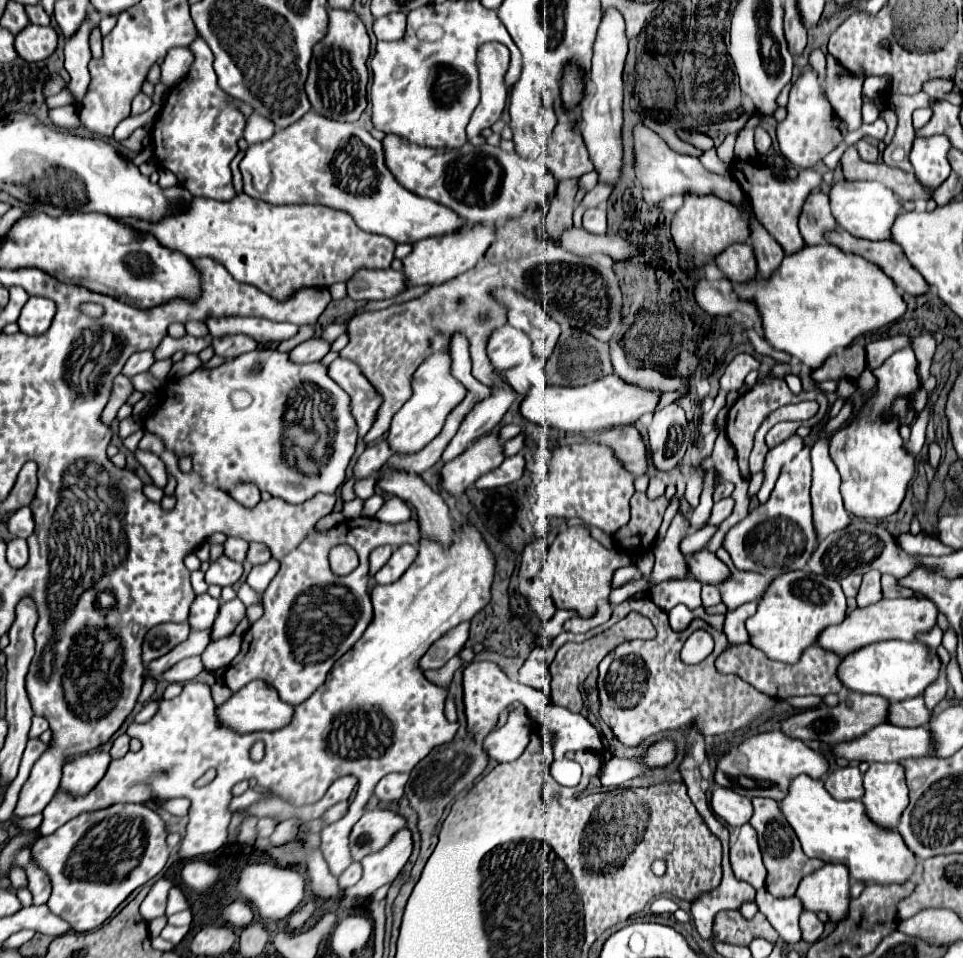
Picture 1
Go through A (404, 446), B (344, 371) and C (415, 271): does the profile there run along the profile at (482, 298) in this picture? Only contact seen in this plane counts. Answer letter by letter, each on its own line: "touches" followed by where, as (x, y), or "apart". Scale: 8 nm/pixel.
A: touches (413, 377)
B: touches (371, 384)
C: touches (474, 264)

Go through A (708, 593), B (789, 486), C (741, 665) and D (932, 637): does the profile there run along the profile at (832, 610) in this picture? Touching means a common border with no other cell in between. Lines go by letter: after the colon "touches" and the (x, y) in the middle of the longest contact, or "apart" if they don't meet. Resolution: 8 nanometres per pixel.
A: apart
B: touches (788, 571)
C: touches (779, 660)
D: apart

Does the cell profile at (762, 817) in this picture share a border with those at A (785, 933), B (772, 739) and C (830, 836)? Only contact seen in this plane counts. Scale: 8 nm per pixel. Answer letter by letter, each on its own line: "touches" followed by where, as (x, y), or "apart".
A: touches (777, 897)
B: touches (765, 797)
C: touches (792, 829)

